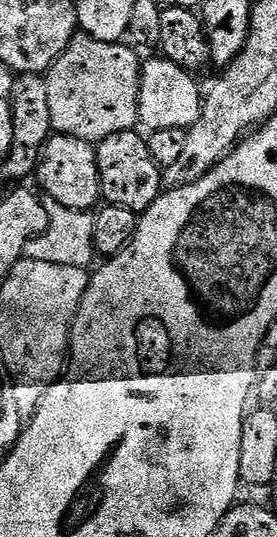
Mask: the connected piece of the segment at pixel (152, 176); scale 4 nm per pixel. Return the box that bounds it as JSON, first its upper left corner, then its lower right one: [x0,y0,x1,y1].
[95,129,162,213]

